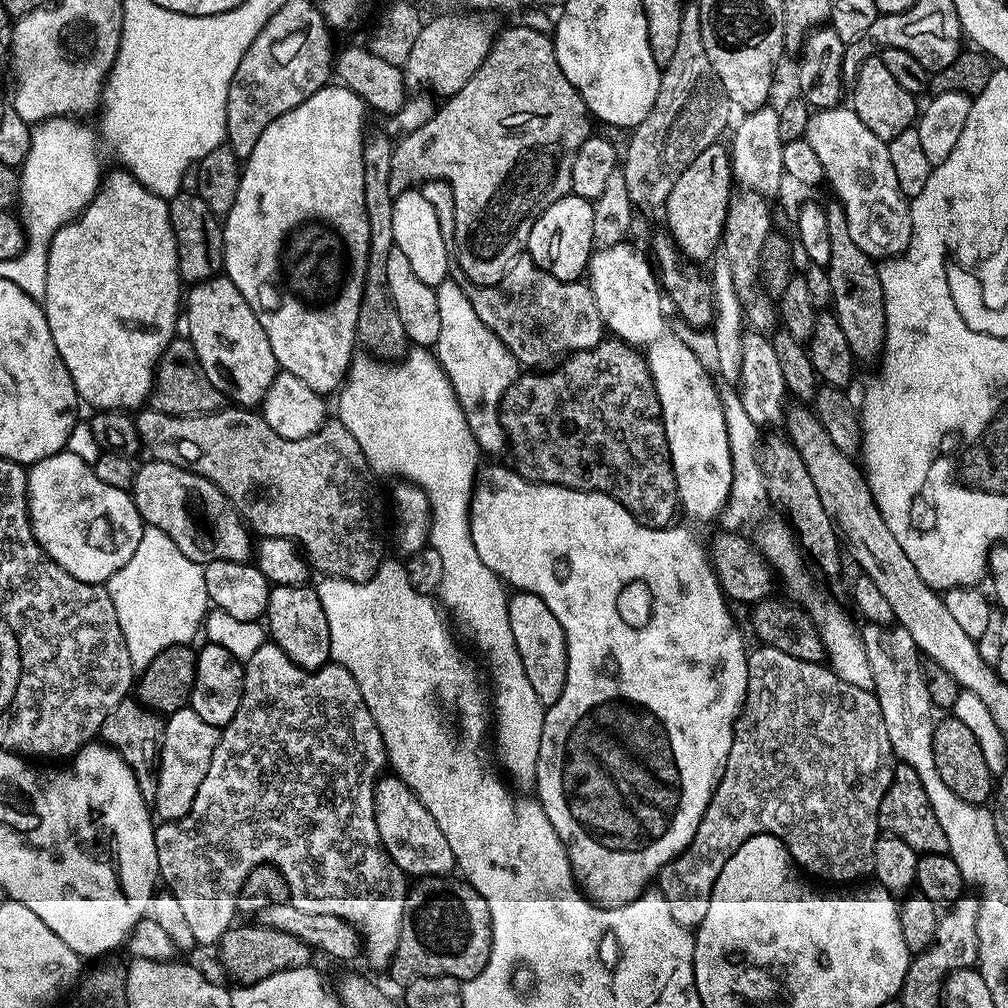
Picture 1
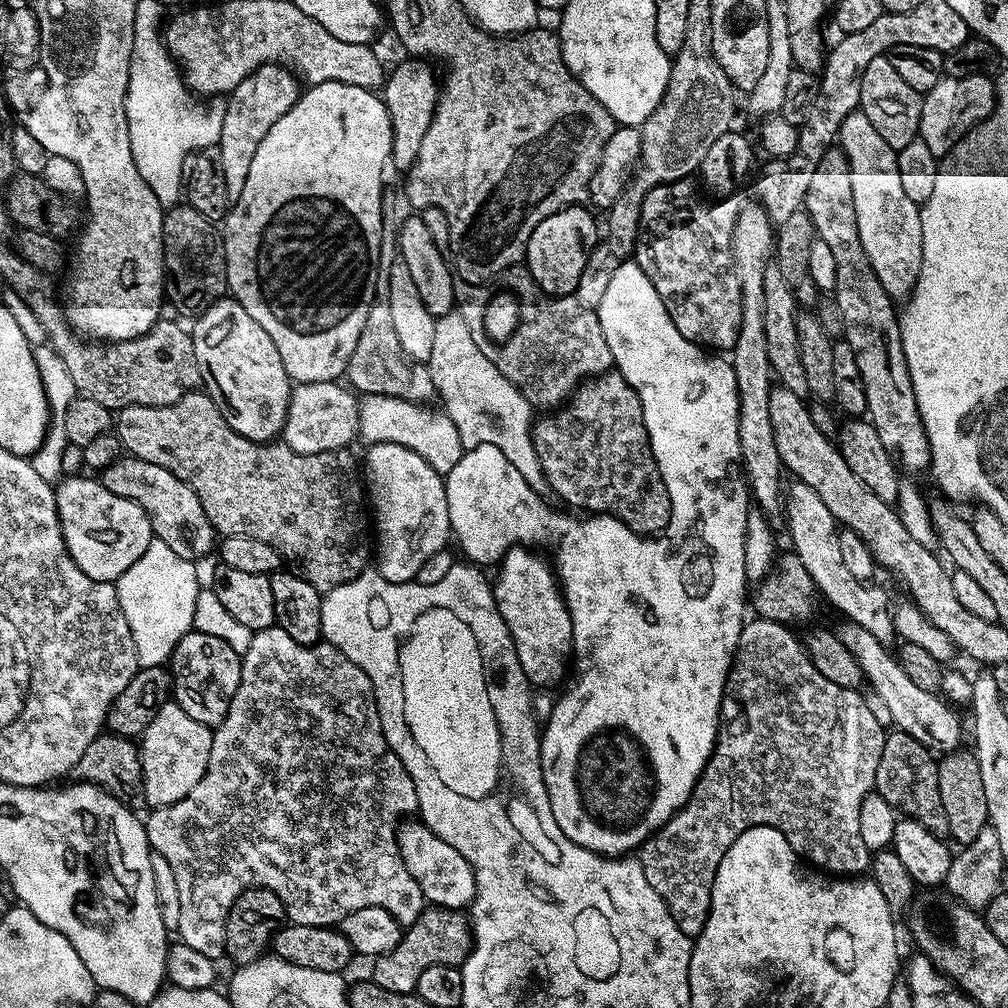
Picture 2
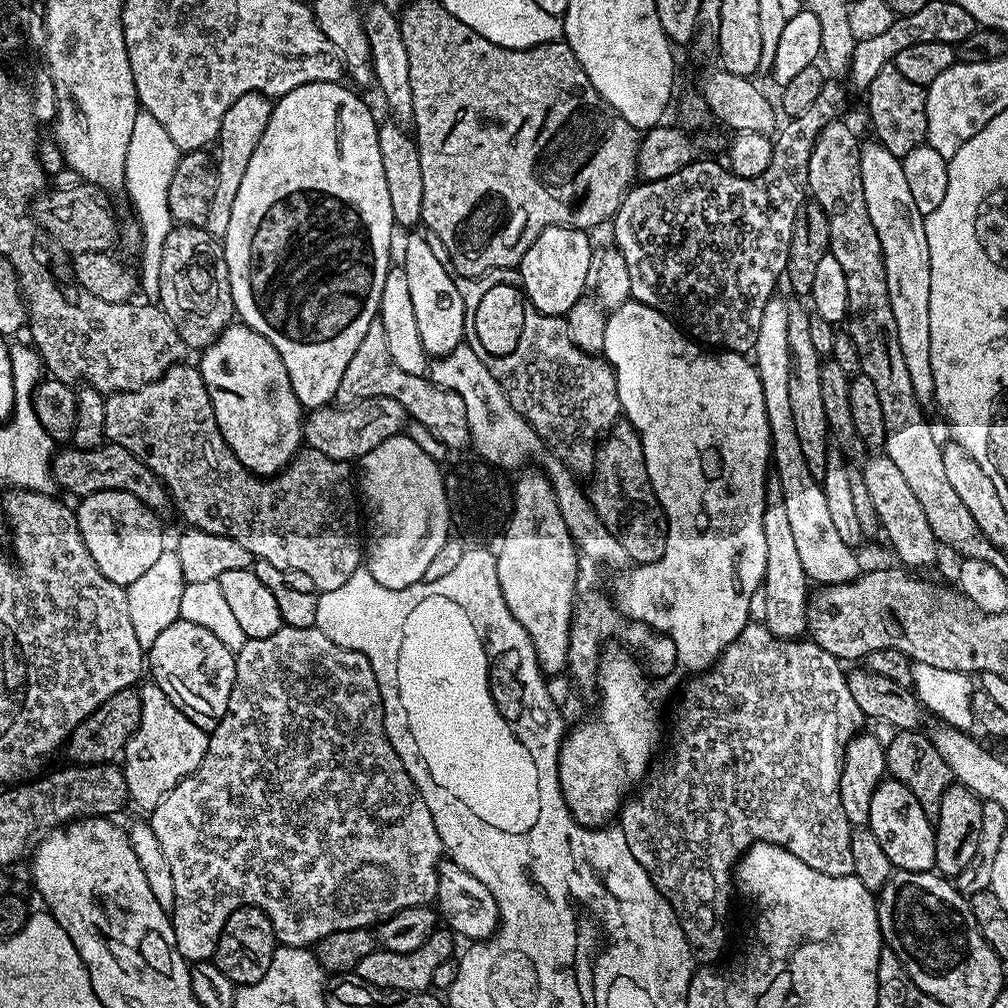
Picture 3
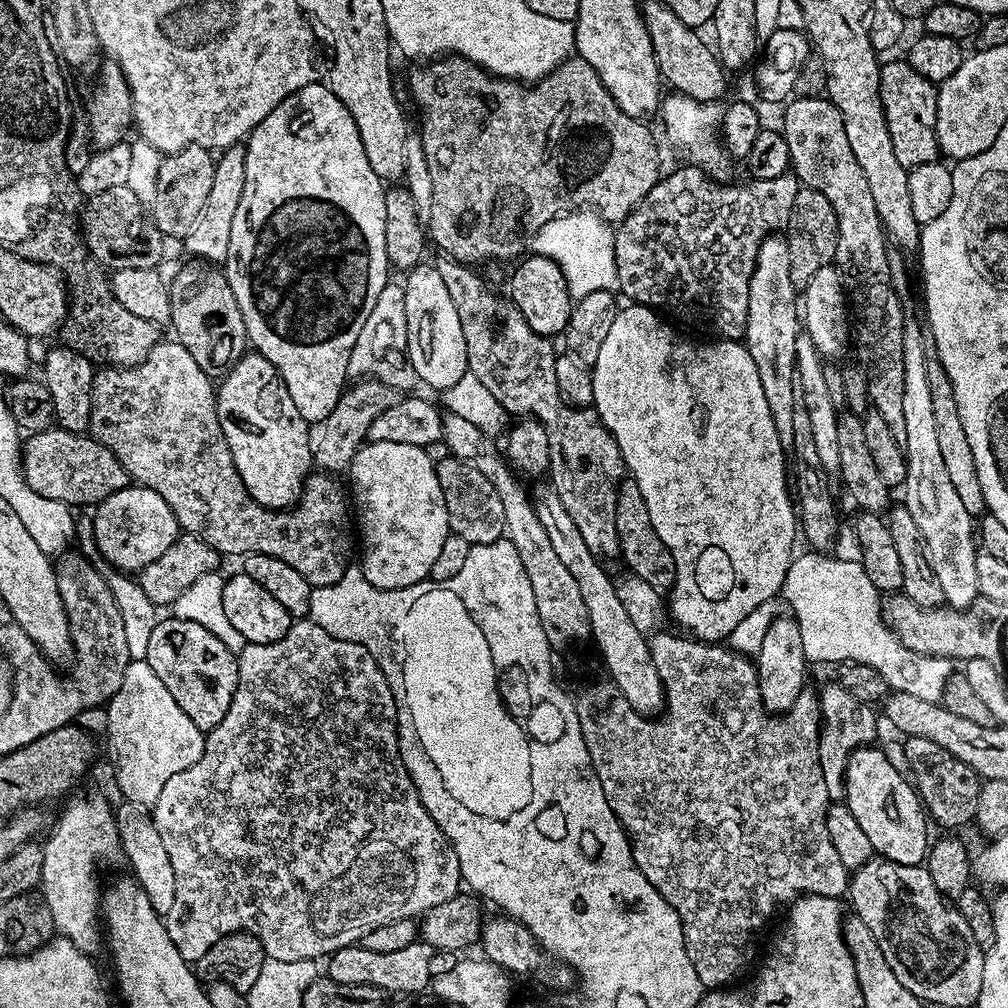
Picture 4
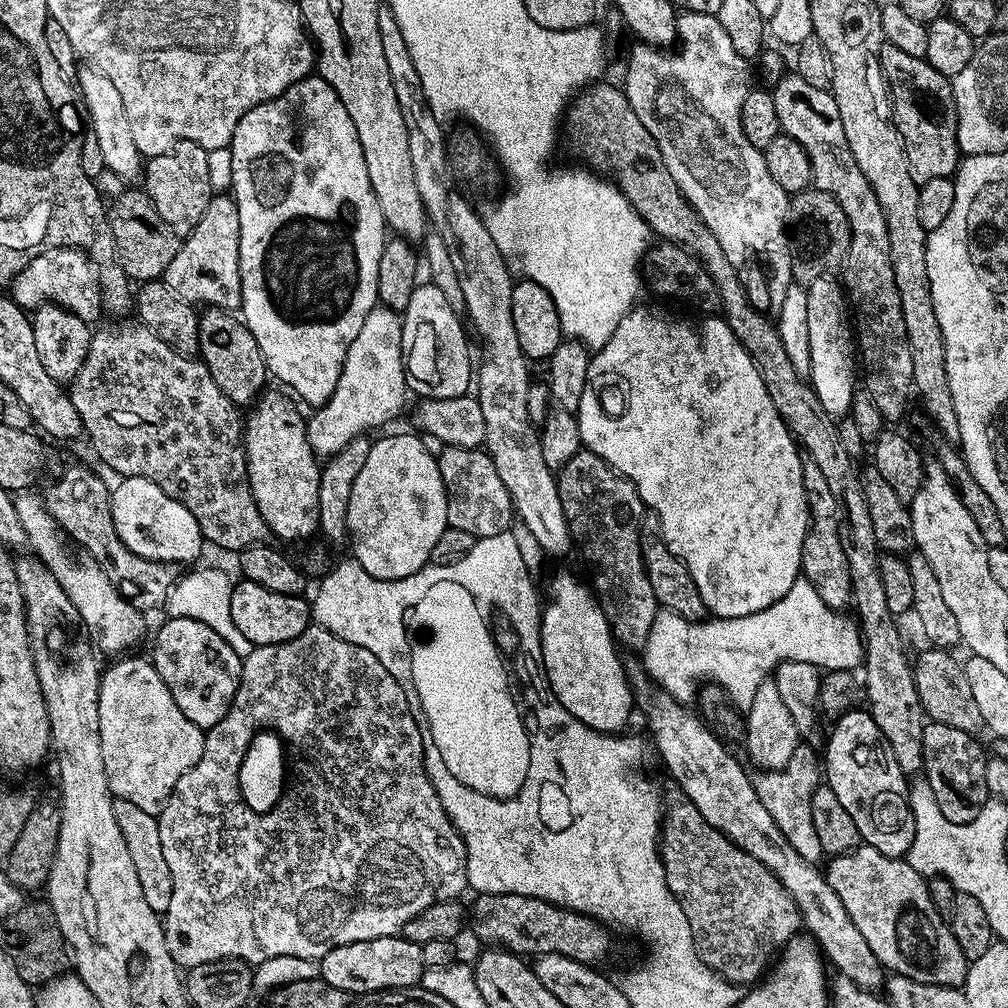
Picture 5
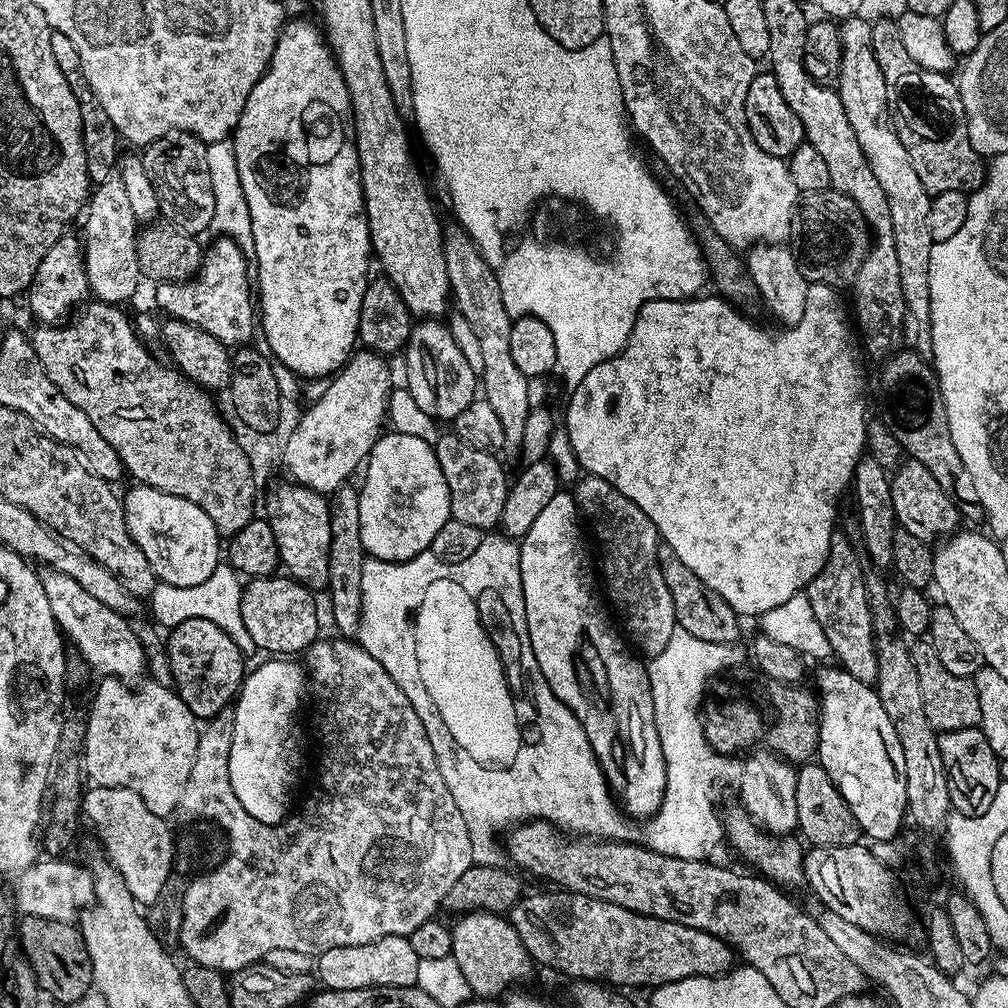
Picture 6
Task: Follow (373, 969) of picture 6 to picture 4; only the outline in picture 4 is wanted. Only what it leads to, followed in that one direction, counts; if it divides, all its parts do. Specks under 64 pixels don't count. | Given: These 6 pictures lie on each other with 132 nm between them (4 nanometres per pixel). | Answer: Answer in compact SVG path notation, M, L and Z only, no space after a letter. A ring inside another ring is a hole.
M417 942L402 950L393 950L391 954L377 954L375 950L366 950L359 944L351 944L327 957L327 979L342 986L358 986L375 990L381 988L392 994L420 994L431 985L434 977L430 974L430 958L434 949L429 944Z

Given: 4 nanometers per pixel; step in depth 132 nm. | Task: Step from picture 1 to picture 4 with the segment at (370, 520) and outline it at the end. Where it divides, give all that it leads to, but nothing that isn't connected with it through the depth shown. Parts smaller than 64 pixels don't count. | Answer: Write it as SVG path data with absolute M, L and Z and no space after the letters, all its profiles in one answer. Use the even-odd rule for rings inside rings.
M172 338L167 340L156 344L144 361L133 368L104 366L97 371L92 383L92 409L88 423L91 435L112 451L114 458L122 462L129 477L139 487L154 490L154 494L170 506L174 518L187 535L202 538L202 542L225 557L243 558L250 552L257 552L270 554L270 558L282 558L282 562L294 566L294 570L298 570L298 574L302 574L313 588L338 582L353 563L354 516L345 485L343 488L335 475L316 470L305 480L304 491L292 507L277 510L259 504L246 490L234 466L230 446L222 434L216 413L213 377L194 362L186 346Z

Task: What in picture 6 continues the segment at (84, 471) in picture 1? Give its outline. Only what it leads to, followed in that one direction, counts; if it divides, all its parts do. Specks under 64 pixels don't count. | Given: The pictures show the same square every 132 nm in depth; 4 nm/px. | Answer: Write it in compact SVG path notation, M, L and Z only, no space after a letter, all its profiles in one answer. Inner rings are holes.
M136 484L125 496L123 493L122 503L128 532L142 550L142 554L146 554L159 583L170 586L198 586L198 582L206 582L206 578L214 574L214 570L222 562L222 537L214 522L210 522L210 517L199 506L194 506L194 502L186 502L186 498L154 490L145 484Z

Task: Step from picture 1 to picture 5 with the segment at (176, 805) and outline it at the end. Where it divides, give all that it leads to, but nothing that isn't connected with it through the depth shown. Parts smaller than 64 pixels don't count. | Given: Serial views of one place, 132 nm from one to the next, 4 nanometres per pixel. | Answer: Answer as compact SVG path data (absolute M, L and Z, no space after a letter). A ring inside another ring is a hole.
M134 654L125 655L123 658L120 658L125 658L125 660L120 660L117 664L110 665L109 668L107 665L103 669L100 678L98 734L102 734L102 762L106 765L106 782L110 786L115 799L134 802L134 806L139 806L141 810L146 810L146 814L159 817L160 811L166 806L166 802L174 790L174 786L178 786L178 778L182 778L182 774L186 774L186 770L190 770L198 762L198 758L202 758L206 732L205 729L194 726L194 722L190 722L190 718L186 718L186 714L182 714L182 710L178 710L178 702L174 702L174 698L170 694L166 682L162 682L162 678L158 674L158 670L153 666L151 659L144 658L144 660L139 660L138 657L130 655Z

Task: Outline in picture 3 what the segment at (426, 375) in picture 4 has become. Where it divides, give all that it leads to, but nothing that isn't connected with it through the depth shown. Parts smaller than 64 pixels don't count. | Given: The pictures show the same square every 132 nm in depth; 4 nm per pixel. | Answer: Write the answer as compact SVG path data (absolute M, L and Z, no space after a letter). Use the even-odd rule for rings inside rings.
M424 234L412 236L405 242L402 267L406 270L406 282L410 285L410 302L414 305L414 319L418 322L418 338L422 340L422 346L432 358L450 354L450 350L454 350L464 340L462 294L458 294L453 274L447 273L442 263L438 262L437 255L427 246Z

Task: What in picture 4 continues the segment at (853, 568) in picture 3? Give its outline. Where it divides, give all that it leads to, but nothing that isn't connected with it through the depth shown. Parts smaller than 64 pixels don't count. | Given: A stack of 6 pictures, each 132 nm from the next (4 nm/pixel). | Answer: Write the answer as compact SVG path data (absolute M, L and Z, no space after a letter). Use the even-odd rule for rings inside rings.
M780 234L769 235L761 243L754 274L750 278L750 306L743 343L748 349L750 358L754 358L758 378L762 381L762 394L766 394L766 406L770 406L770 414L774 418L774 430L778 430L778 438L785 450L791 449L794 442L794 410L798 403L795 346L802 325L796 317L796 300L798 304L798 290L794 282L790 282L790 250L787 239Z

